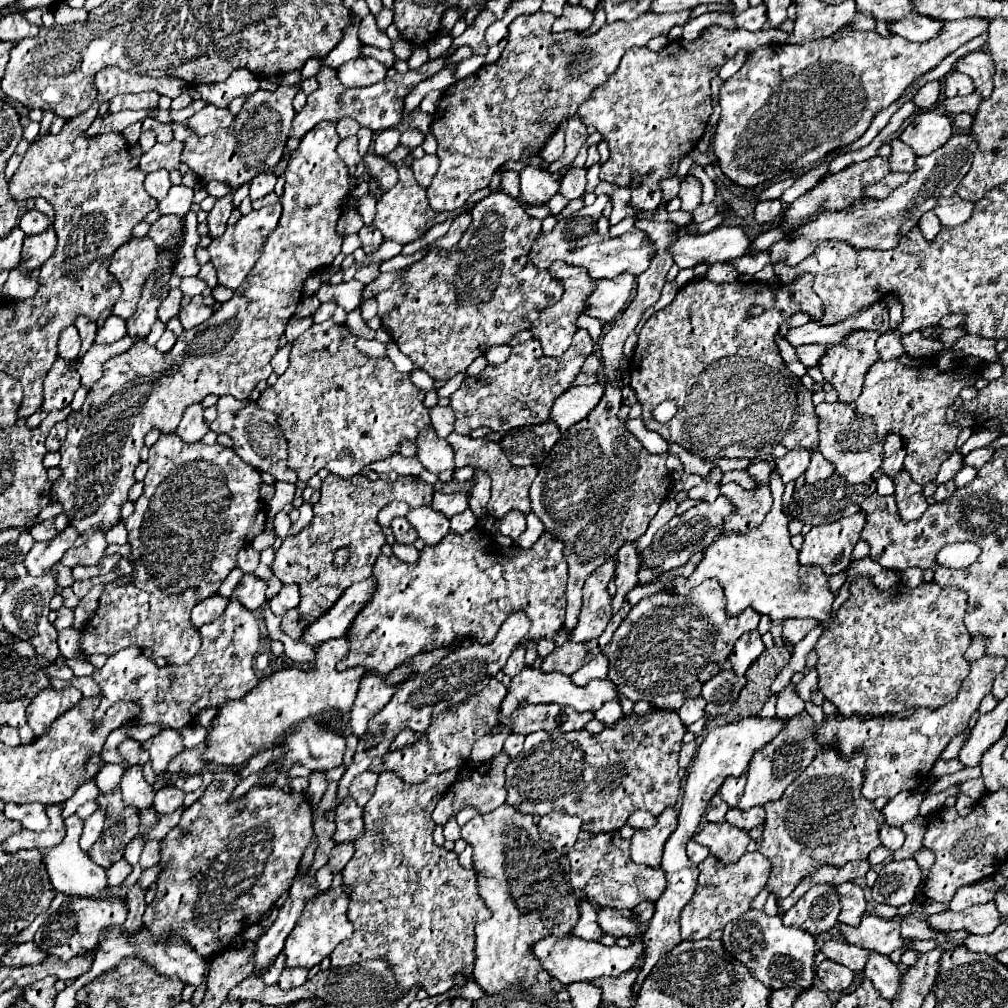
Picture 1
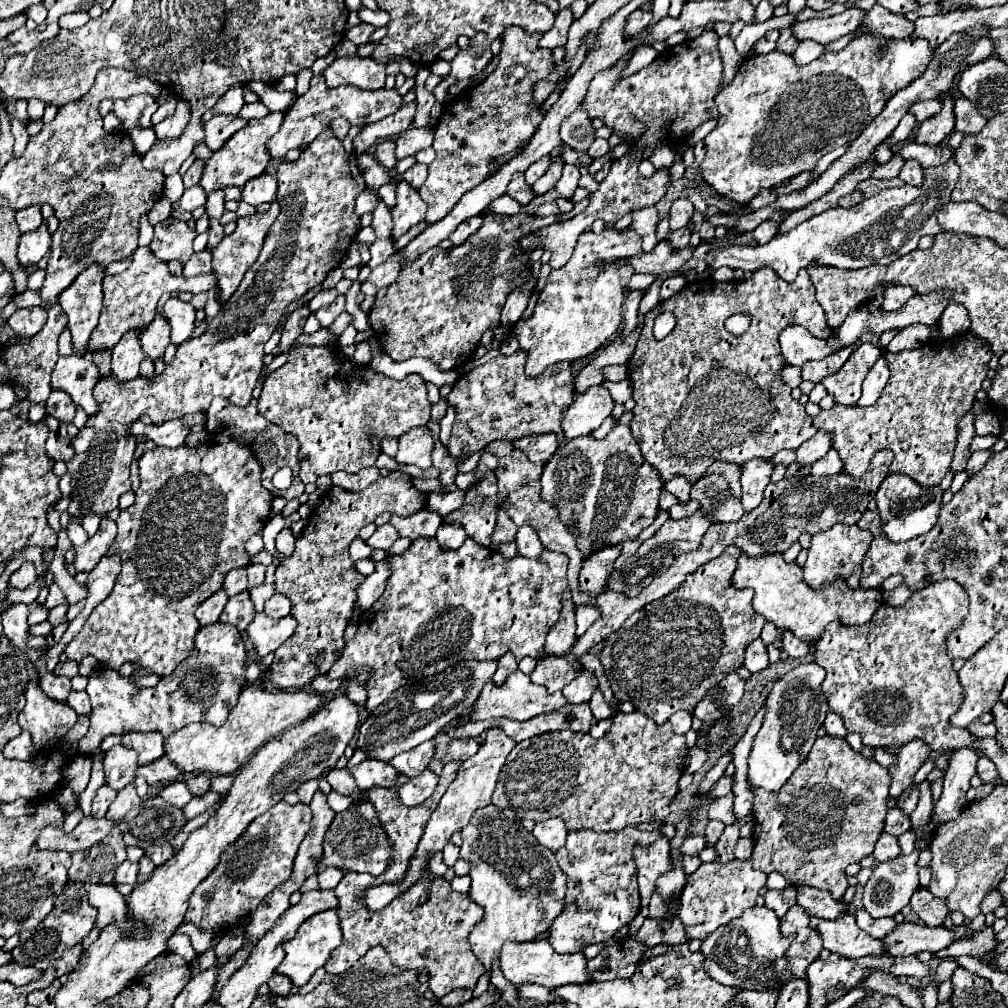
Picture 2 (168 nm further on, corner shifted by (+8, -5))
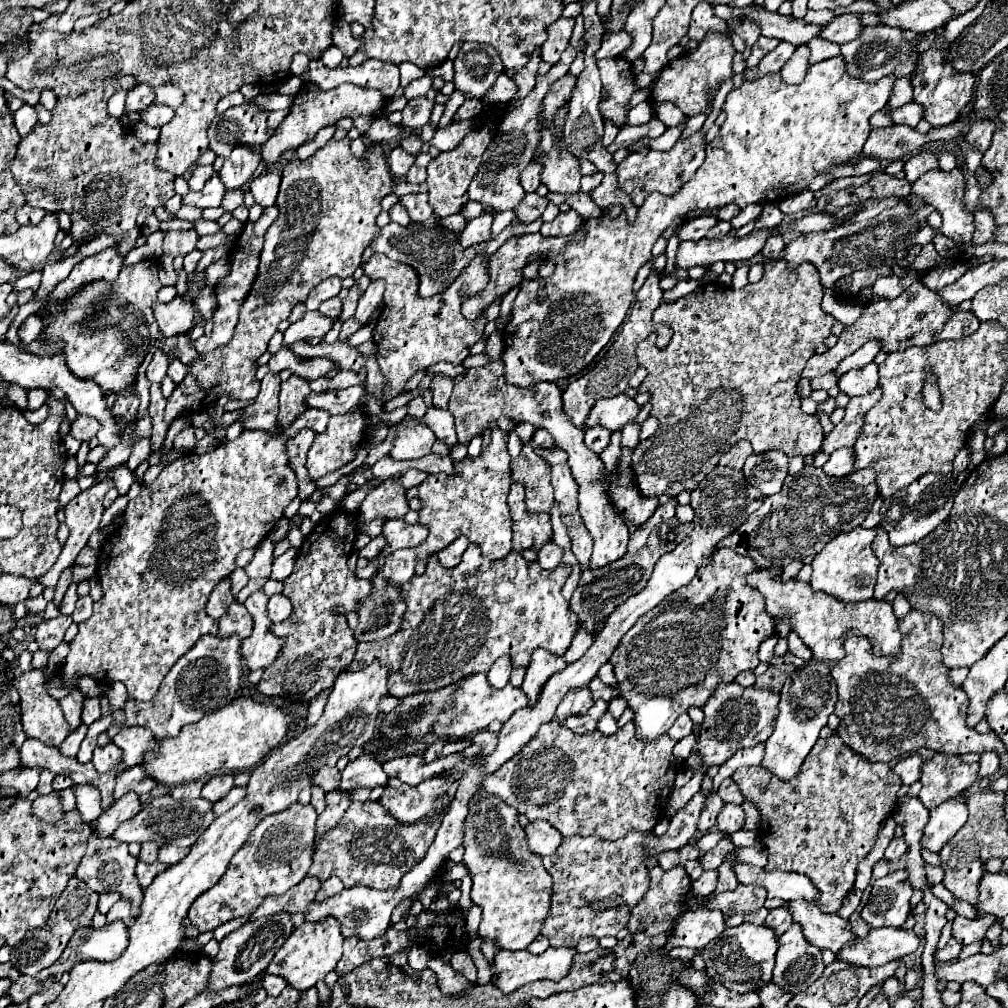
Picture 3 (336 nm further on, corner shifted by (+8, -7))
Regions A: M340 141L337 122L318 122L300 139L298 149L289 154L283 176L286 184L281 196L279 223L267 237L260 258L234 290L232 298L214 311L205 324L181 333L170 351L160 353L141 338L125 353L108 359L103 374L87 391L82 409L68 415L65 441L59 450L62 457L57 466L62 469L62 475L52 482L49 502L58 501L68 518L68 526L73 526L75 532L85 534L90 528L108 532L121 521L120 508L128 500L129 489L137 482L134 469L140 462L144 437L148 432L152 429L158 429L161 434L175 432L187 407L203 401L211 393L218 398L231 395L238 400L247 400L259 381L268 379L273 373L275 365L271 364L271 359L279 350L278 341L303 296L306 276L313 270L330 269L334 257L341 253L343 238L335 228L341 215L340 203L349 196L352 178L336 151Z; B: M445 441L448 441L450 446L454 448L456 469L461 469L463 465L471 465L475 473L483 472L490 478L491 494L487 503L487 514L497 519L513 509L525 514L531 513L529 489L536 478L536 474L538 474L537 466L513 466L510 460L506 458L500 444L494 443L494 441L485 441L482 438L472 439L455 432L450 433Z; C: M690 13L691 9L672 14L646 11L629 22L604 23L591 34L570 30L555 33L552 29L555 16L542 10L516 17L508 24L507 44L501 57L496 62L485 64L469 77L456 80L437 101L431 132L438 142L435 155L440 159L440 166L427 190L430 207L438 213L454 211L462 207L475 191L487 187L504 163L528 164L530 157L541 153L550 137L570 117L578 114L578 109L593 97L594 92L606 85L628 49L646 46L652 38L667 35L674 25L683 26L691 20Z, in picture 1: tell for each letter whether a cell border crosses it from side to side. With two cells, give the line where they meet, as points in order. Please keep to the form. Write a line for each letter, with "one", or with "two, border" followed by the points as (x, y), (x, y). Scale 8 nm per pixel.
A: one
B: one
C: one

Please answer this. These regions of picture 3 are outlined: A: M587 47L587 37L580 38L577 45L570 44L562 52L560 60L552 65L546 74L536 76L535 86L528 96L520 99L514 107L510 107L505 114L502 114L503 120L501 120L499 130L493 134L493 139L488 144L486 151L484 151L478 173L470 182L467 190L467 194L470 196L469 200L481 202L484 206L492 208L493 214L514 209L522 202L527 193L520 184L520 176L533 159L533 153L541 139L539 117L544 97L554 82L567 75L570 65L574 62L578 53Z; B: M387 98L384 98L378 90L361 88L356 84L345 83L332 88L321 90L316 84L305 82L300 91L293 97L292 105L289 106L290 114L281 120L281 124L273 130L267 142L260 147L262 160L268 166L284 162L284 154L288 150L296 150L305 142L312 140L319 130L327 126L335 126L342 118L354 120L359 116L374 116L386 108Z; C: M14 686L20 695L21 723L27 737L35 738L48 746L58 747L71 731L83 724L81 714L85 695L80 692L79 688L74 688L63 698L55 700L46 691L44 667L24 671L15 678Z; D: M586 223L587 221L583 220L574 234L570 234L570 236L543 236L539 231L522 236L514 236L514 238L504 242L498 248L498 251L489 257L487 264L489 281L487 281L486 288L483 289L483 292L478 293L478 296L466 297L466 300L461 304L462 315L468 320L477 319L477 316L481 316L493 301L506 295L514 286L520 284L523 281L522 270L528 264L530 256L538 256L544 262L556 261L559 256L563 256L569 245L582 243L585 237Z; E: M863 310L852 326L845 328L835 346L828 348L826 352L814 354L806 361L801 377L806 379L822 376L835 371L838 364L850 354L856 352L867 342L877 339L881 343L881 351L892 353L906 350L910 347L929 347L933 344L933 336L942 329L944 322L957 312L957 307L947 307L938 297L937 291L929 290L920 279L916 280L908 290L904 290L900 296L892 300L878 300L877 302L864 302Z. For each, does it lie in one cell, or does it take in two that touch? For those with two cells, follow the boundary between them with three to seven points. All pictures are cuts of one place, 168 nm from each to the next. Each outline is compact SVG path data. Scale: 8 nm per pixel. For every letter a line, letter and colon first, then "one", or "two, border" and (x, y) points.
A: one
B: one
C: two, border (57, 701), (63, 716), (70, 731)
D: one
E: one

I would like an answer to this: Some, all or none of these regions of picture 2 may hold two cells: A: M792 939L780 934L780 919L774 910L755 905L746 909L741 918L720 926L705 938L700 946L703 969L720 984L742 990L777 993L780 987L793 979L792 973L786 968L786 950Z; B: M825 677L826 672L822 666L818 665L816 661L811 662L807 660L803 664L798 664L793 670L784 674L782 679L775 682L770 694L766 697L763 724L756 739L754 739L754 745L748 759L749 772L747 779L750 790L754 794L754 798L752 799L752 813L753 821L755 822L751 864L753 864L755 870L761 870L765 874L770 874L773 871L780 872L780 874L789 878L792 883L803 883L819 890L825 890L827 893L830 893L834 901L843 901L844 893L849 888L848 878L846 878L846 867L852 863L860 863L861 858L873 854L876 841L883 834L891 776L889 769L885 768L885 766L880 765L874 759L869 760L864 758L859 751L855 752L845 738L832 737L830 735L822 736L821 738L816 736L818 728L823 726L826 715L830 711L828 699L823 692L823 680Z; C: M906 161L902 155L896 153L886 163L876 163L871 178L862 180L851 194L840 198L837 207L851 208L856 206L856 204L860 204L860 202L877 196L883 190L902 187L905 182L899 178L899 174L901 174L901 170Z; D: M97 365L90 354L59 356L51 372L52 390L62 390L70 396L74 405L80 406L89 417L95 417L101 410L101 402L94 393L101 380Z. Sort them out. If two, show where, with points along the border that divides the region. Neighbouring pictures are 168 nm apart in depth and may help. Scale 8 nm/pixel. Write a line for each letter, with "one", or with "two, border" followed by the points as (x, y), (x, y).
A: one
B: two, border (816, 736), (807, 754), (779, 789), (774, 791), (764, 789), (758, 785), (749, 785)
C: two, border (898, 177), (884, 178), (871, 178)
D: one

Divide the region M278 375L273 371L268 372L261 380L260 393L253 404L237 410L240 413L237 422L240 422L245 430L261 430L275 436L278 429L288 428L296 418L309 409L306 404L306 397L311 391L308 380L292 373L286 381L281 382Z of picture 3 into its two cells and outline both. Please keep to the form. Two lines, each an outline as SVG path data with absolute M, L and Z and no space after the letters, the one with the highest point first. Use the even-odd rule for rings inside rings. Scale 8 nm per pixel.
M268 372L261 380L258 397L253 404L237 410L240 422L245 430L261 430L272 436L277 435L277 412L279 410L279 393L281 379L279 374Z
M296 374L280 384L279 410L277 412L278 429L286 429L296 418L309 409L306 397L310 394L308 380Z

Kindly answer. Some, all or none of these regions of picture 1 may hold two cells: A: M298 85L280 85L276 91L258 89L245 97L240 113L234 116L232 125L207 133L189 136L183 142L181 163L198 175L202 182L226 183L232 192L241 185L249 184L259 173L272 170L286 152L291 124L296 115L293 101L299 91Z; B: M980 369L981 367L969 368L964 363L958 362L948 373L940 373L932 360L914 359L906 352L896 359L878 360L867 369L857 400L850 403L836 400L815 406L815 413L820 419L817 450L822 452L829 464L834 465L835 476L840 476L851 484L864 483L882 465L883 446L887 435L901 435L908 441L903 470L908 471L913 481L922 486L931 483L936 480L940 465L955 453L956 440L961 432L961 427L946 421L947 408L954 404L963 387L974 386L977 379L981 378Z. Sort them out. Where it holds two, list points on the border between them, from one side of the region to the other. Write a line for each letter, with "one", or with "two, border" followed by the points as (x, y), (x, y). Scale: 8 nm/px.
A: one
B: one

